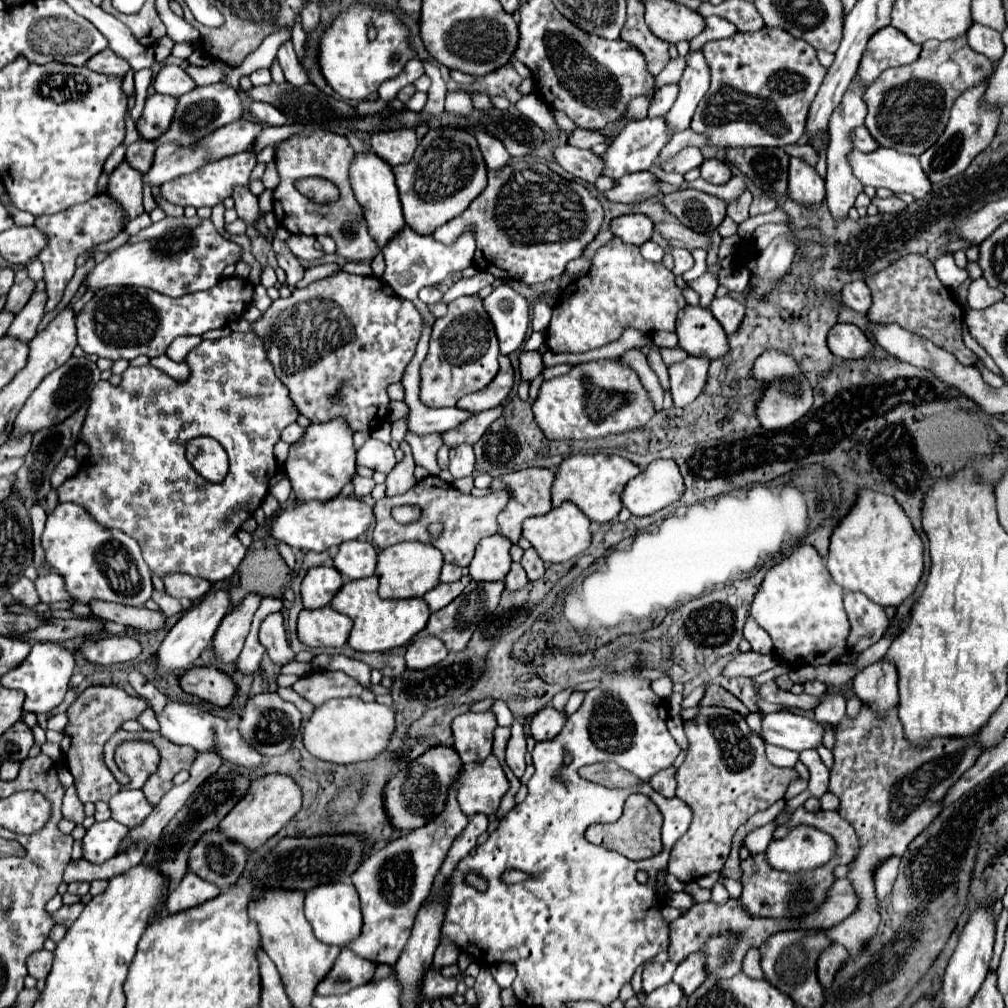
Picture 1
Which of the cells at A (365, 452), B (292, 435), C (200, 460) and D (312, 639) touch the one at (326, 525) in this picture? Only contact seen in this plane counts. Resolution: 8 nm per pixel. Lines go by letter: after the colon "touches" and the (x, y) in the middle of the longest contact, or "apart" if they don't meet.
A: apart
B: apart
C: apart
D: apart

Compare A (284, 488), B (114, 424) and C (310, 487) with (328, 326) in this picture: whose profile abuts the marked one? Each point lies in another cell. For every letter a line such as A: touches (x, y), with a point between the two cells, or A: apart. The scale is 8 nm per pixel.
A: apart
B: touches (274, 370)
C: touches (335, 418)

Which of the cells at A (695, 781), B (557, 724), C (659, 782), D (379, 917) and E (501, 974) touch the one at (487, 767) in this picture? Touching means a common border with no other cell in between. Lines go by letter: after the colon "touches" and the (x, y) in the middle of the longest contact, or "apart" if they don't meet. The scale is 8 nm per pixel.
A: apart
B: apart
C: apart
D: touches (457, 794)
E: apart

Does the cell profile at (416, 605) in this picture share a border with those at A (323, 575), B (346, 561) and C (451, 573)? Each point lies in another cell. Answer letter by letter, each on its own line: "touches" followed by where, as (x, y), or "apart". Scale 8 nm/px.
A: touches (336, 592)
B: touches (359, 578)
C: apart

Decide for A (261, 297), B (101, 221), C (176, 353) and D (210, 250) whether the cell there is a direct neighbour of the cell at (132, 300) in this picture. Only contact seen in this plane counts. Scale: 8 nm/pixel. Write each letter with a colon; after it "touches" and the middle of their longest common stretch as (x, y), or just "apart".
A: touches (252, 295)
B: apart
C: touches (179, 336)
D: touches (158, 291)

